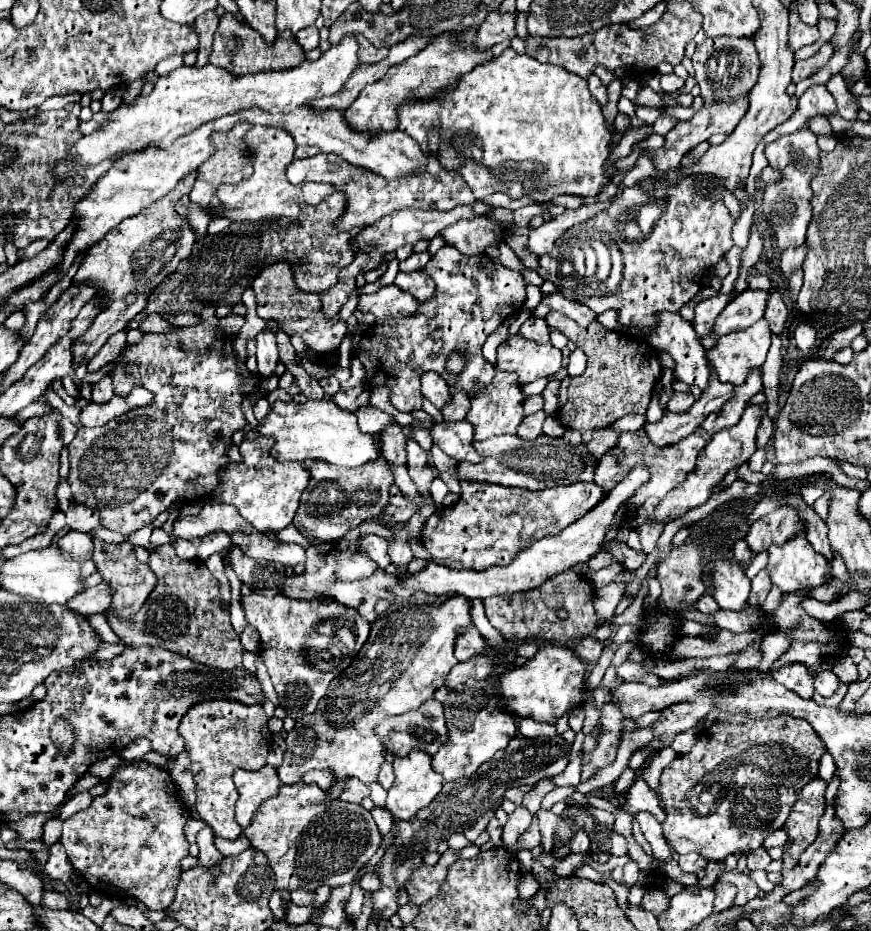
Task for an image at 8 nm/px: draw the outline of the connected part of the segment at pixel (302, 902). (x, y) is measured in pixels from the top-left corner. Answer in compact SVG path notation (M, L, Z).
M302 888L294 890L290 896L292 896L292 904L296 904L296 906L310 906L316 898L316 894L312 890L302 890Z

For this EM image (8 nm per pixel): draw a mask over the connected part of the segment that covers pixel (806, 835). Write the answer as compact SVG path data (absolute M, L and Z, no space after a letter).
M816 776L802 788L802 794L794 804L784 824L788 834L788 842L782 854L782 870L790 870L798 864L800 854L816 840L818 836L818 820L824 814L826 806L826 782Z

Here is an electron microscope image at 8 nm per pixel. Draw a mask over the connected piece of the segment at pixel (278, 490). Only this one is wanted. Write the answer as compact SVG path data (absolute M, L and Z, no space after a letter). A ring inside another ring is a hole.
M254 430L248 432L240 444L242 462L230 462L220 472L220 486L214 492L218 502L234 504L242 518L246 518L260 532L278 532L292 524L300 496L310 482L310 472L302 462L278 462L276 458L270 458L270 446L274 446L274 438L258 436Z

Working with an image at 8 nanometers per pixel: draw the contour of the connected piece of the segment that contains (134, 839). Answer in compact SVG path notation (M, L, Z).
M134 762L118 770L110 790L102 798L64 820L60 844L64 844L72 868L100 896L136 898L148 910L166 910L174 900L180 860L188 856L184 824L190 814L164 766Z

